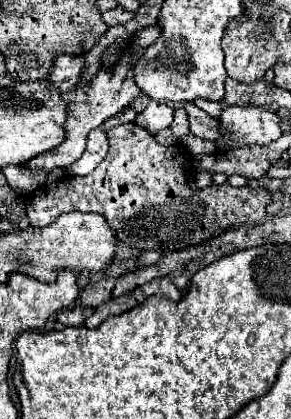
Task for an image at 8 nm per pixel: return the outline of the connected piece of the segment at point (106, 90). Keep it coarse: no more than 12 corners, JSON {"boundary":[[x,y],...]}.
{"boundary":[[141,29],[133,51],[79,89],[67,105],[65,139],[25,163],[31,171],[73,165],[89,131],[141,95],[139,51],[159,37]]}

